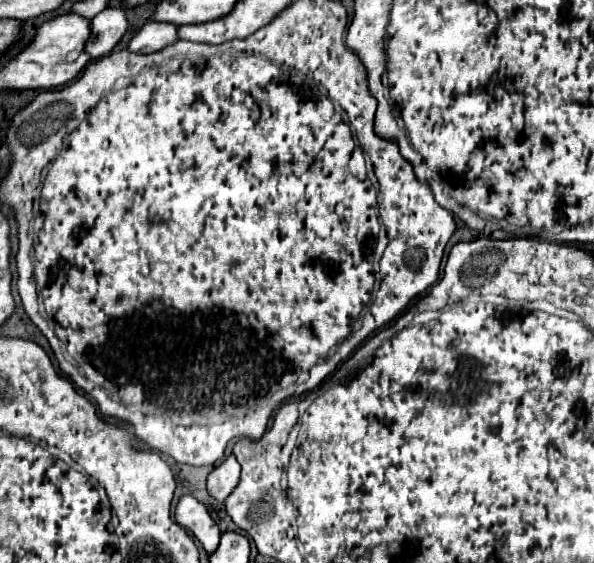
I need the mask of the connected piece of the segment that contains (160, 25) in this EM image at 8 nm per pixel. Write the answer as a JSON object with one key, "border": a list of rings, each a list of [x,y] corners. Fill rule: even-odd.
{"border":[[[150,22],[146,24],[138,34],[128,44],[128,50],[132,52],[142,52],[142,54],[152,54],[160,52],[166,46],[178,42],[180,38],[176,36],[178,24],[164,24],[164,22]]]}

